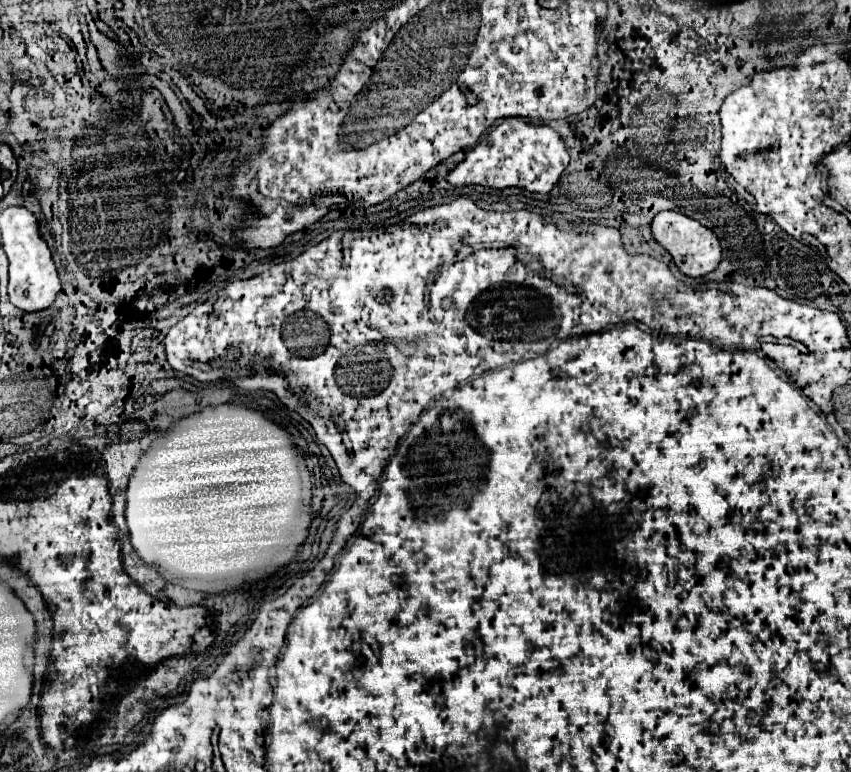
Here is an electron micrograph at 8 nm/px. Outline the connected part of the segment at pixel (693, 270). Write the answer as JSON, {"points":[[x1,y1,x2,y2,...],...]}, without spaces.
{"points":[[659,212,653,218,651,228,653,228,653,238,673,256,673,262,685,276,691,276,691,278,705,276,713,272,721,262,721,246,719,246,719,240,715,240,715,234,685,214]]}

